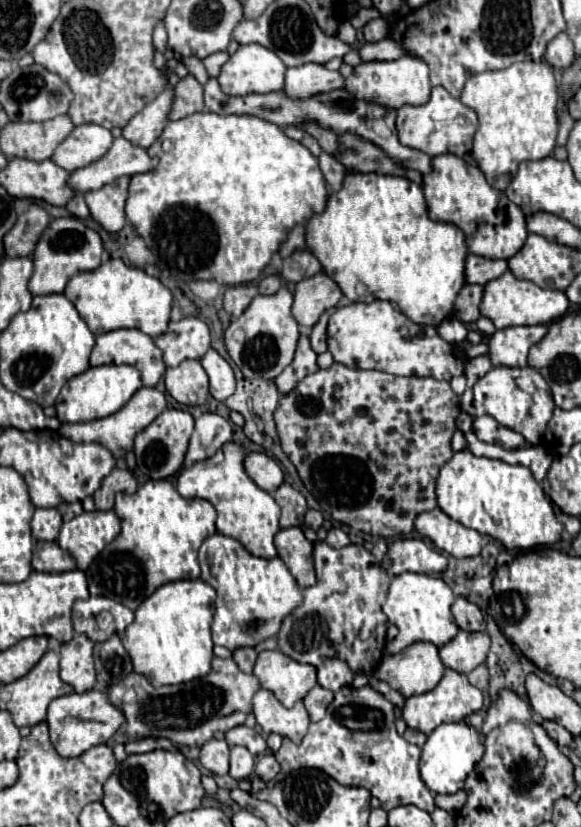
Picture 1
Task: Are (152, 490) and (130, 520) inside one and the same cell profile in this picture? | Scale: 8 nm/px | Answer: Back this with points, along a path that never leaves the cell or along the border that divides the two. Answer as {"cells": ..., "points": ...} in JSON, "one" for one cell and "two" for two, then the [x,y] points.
{"cells":"one","points":[[154,516]]}

